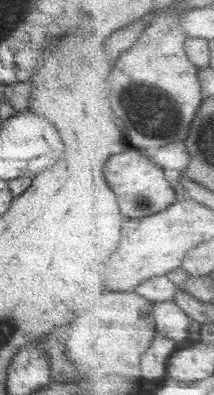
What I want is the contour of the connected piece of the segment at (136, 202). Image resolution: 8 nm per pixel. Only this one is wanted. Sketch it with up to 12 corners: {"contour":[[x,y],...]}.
{"contour":[[128,146],[108,180],[132,218],[164,212],[178,194],[166,170]]}

